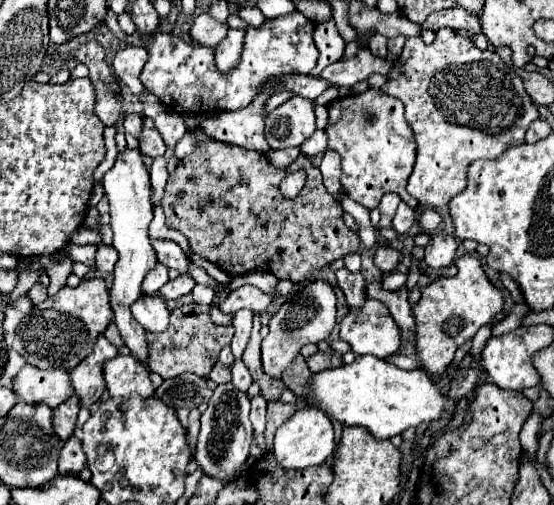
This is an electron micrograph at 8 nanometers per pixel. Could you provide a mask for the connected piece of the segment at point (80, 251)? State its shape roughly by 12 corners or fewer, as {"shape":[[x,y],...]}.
{"shape":[[69,243],[73,261],[93,267],[97,245]]}

